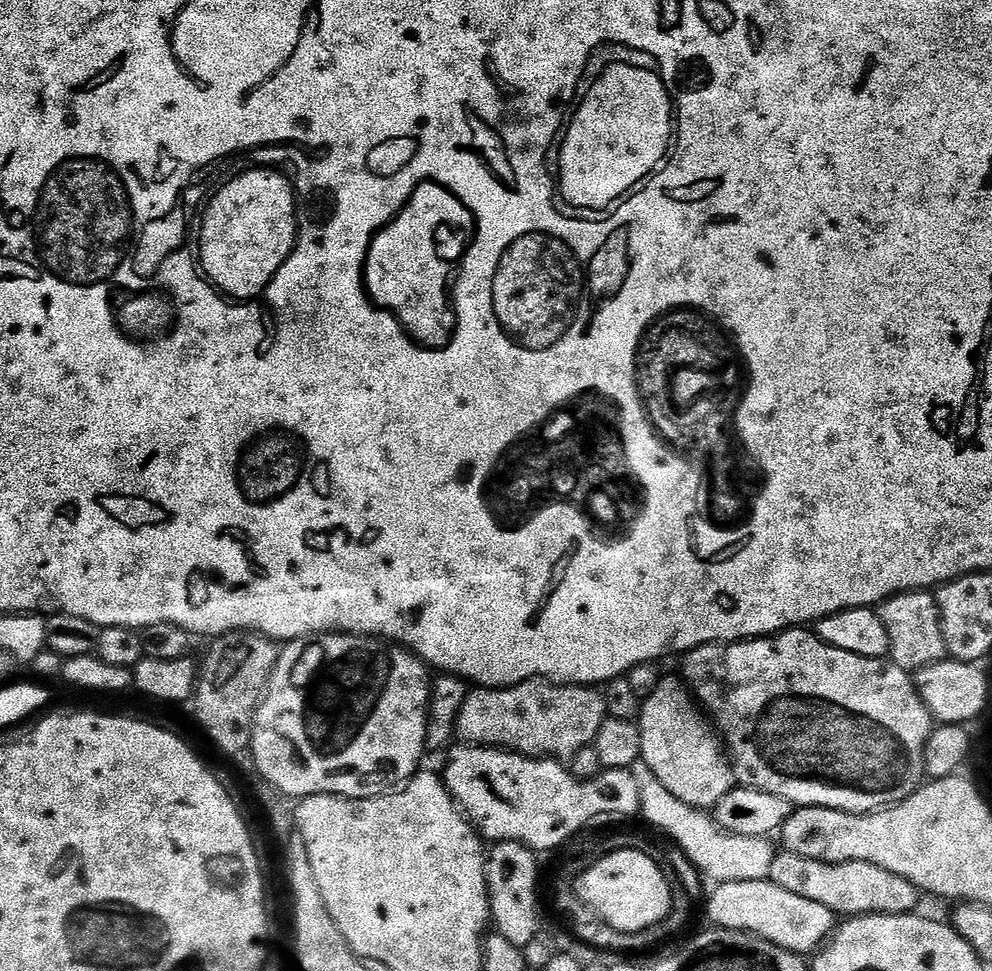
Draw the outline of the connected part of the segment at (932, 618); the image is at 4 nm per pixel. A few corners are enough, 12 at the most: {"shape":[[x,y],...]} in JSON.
{"shape":[[931,591],[879,605],[888,656],[915,674],[948,656]]}

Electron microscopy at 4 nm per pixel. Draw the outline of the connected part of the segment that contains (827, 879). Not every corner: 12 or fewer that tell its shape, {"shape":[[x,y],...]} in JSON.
{"shape":[[787,850],[768,879],[840,918],[907,916],[919,888],[874,862]]}

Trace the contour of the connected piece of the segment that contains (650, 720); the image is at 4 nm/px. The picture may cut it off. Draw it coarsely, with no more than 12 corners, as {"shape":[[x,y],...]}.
{"shape":[[665,675],[638,717],[642,763],[713,809],[736,783],[683,679]]}

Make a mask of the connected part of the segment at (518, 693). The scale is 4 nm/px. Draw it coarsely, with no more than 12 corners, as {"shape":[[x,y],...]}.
{"shape":[[473,687],[465,744],[567,761],[595,745],[603,691]]}

